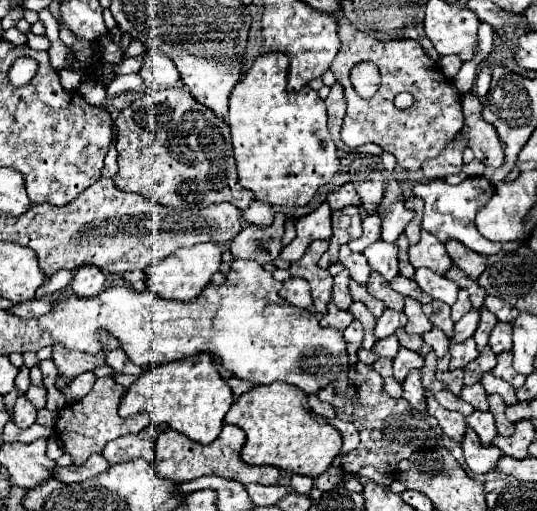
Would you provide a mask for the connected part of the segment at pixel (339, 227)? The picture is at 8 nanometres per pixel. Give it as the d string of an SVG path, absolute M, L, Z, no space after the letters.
M344 207L340 211L332 213L332 239L330 249L320 257L318 265L322 269L328 269L332 263L338 263L338 251L348 241L362 235L362 217L358 213L358 207Z

